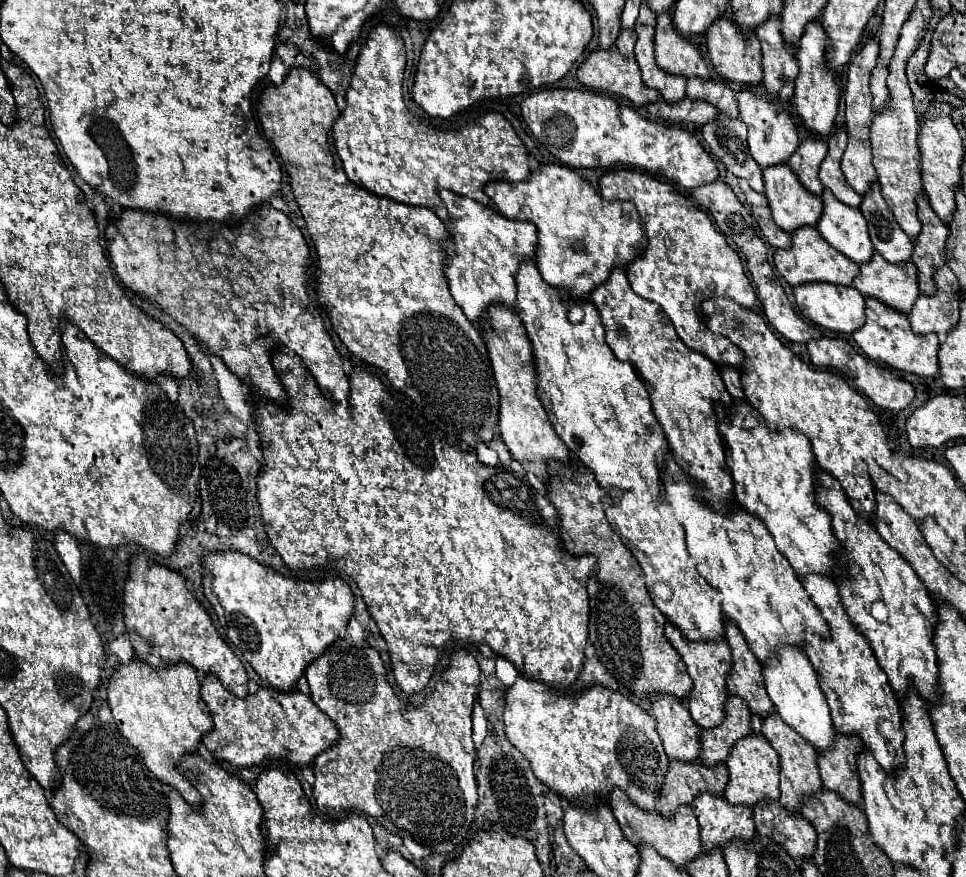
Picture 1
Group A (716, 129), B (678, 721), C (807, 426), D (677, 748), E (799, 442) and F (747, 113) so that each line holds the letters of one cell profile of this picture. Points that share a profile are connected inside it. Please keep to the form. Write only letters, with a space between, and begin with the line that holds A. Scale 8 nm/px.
A
B D
C
E
F

